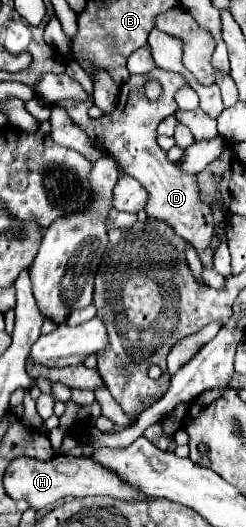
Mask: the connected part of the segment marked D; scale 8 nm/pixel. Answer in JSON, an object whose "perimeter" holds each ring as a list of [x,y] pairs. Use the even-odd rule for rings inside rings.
{"perimeter":[[[155,68],[147,75],[131,75],[129,81],[123,83],[121,99],[117,101],[117,109],[113,111],[113,115],[105,115],[105,117],[99,117],[99,119],[89,119],[87,109],[93,103],[91,99],[89,101],[65,99],[65,101],[59,101],[57,105],[67,109],[69,117],[89,135],[89,139],[97,147],[107,149],[117,159],[117,163],[121,167],[125,167],[125,173],[135,177],[147,189],[147,193],[149,193],[149,201],[145,205],[147,215],[169,223],[185,241],[189,241],[195,249],[201,251],[209,245],[209,241],[213,237],[211,207],[201,201],[199,185],[195,181],[195,175],[183,173],[177,163],[167,159],[167,153],[155,141],[157,125],[165,117],[169,117],[177,111],[173,95],[183,85],[185,85],[185,79],[181,77],[181,74]],[[151,79],[159,81],[161,87],[163,87],[163,93],[157,101],[147,101],[147,97],[143,95],[143,85]]]}

